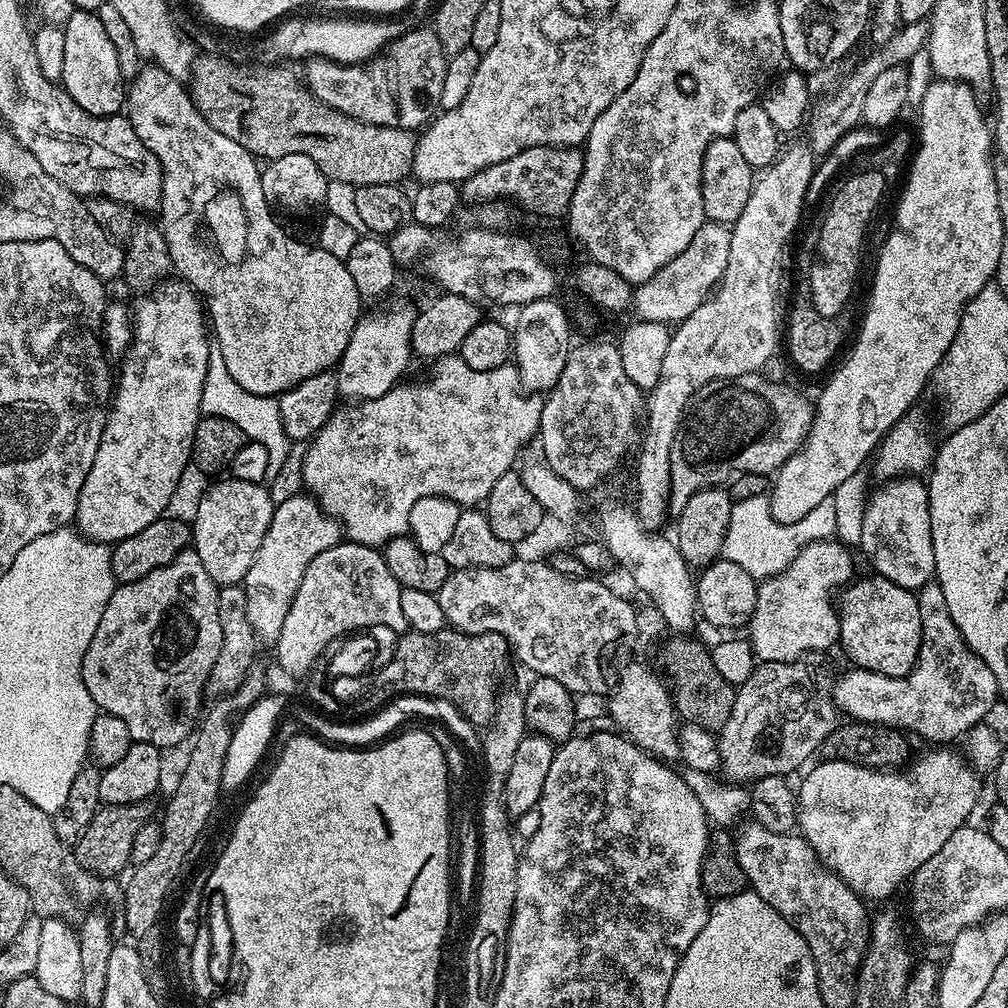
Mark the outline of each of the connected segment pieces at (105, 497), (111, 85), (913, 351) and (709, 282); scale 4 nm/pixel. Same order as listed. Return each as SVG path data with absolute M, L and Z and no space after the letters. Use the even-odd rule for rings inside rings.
M168 278L156 284L154 288L137 295L136 305L130 308L134 339L128 345L126 355L123 357L124 369L118 372L118 383L114 388L114 395L110 401L108 421L102 434L102 442L98 442L98 454L94 454L94 466L90 466L90 474L86 474L86 482L82 482L82 490L76 507L75 527L81 536L95 540L98 544L113 545L120 540L130 538L130 534L138 534L138 530L146 530L150 522L161 519L184 476L184 471L190 468L192 458L192 443L194 442L194 430L201 418L200 403L202 402L202 390L206 382L206 370L208 369L208 354L210 351L210 328L206 323L206 309L201 297L192 291L189 284L185 284L179 278Z
M77 10L62 25L66 34L66 51L62 66L62 86L91 116L115 116L126 104L126 81L118 70L118 53L102 22L94 12Z
M939 78L933 81L920 100L920 140L918 136L906 172L908 181L896 208L897 228L880 248L872 297L868 300L860 337L848 361L829 378L820 397L815 397L812 425L804 446L775 473L776 485L770 488L772 513L783 524L806 518L818 502L829 499L835 488L842 487L864 463L864 467L869 463L887 432L906 412L913 411L915 404L912 403L923 394L927 384L929 387L936 367L958 334L964 307L993 283L1002 242L1006 239L992 169L994 136L989 121L988 124L984 121L976 105L977 93L967 83Z
M705 222L698 234L690 238L690 246L686 246L682 254L670 258L670 262L666 262L666 266L662 266L654 278L635 285L631 306L631 311L636 312L635 319L675 326L681 320L690 318L690 314L694 314L694 310L704 304L724 277L726 262L730 258L731 237L729 225Z

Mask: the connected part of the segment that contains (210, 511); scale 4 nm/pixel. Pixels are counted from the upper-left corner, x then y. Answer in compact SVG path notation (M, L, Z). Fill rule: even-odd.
M227 479L205 490L204 497L196 504L196 517L190 520L194 551L202 558L206 574L210 574L218 586L240 584L246 578L246 570L250 570L250 562L254 562L262 538L266 538L274 507L274 499L264 484Z

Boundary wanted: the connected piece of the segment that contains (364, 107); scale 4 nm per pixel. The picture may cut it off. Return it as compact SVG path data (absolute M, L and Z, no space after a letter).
M412 26L367 63L339 64L338 61L309 59L303 65L305 68L304 76L302 72L302 80L316 100L321 100L326 106L350 118L358 118L374 126L420 130L437 115L440 108L442 81L446 78L448 57L448 53L442 50L442 42L438 42L438 34L435 30L431 27L414 28Z

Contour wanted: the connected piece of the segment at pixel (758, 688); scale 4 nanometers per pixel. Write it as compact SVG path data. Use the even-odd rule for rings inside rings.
M809 654L791 662L757 663L744 684L736 688L734 710L718 733L719 771L724 772L725 781L748 786L767 776L787 777L788 772L799 764L807 765L811 756L819 753L822 742L838 723L832 697L834 675L824 668L824 658Z

